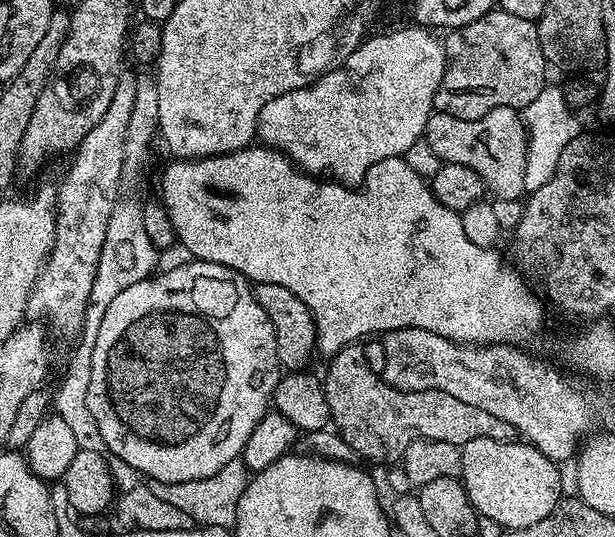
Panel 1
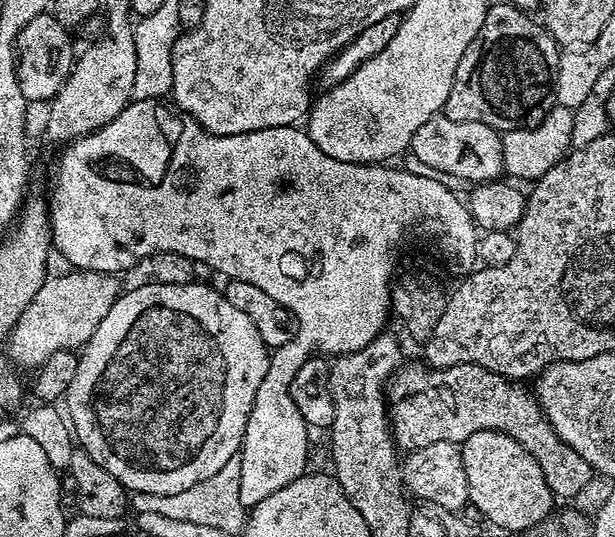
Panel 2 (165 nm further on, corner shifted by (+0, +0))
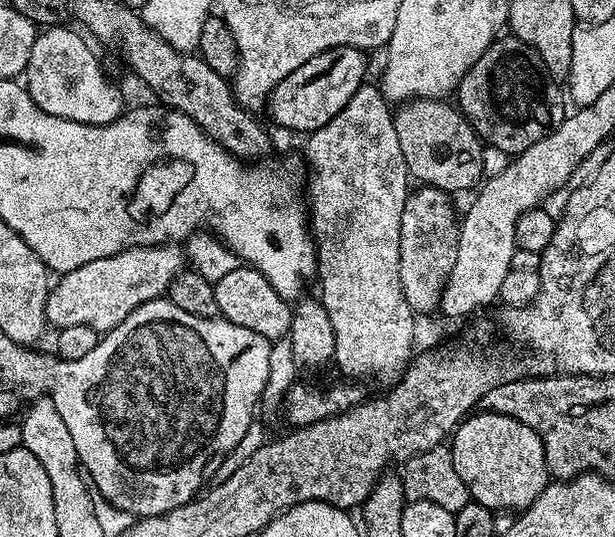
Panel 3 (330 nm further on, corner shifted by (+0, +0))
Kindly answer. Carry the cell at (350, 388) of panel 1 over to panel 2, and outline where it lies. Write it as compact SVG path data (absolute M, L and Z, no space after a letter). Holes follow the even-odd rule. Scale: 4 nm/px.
M427 363L408 364L396 369L387 389L386 403L392 425L392 436L396 440L397 449L411 450L430 446L430 442L450 442L463 445L470 434L478 434L482 430L494 430L514 438L518 446L522 446L538 462L542 474L550 486L553 497L576 496L588 483L594 479L592 468L576 450L570 450L562 438L550 426L544 417L539 402L531 391L528 392L519 383L513 382L507 376L486 370L477 364L455 364L449 368L433 368Z

